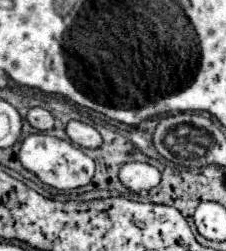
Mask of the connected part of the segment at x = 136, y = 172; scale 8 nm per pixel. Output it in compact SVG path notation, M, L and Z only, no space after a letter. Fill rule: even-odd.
M128 162L120 168L120 182L132 192L142 192L160 184L160 172L152 164Z

